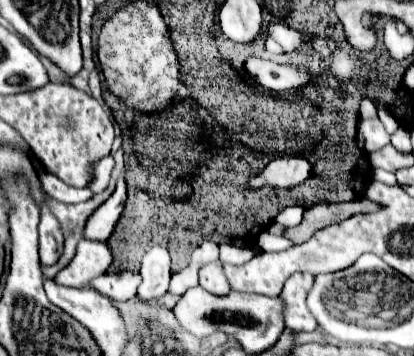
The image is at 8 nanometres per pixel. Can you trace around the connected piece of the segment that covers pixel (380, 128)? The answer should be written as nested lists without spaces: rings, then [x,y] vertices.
[[[377,112],[376,116],[372,116],[372,118],[360,118],[358,133],[364,136],[364,152],[368,152],[368,154],[390,144],[390,134],[386,132]]]

